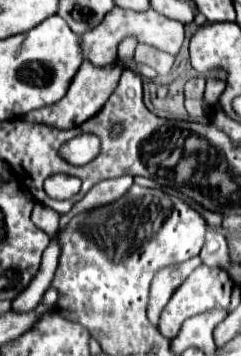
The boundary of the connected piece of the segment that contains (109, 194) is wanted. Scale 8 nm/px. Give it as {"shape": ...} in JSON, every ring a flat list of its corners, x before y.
{"shape":[[118,176,118,178,98,182,96,186,90,188,90,192,78,204,74,204,74,208,68,214,60,216,60,228,66,228,68,226,66,222,70,222,80,212,90,212,90,210,96,210,104,204,112,204,114,200,122,198,122,194,130,190,130,184,132,184,130,176]]}

